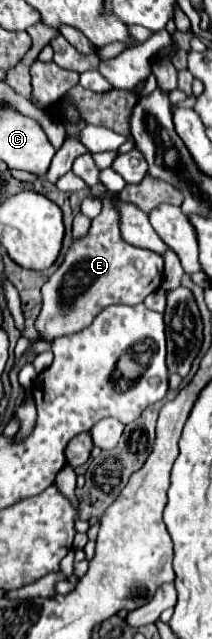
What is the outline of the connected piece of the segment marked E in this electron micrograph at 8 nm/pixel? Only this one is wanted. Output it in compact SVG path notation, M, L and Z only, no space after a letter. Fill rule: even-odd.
M97 184L91 188L91 194L99 196L103 202L101 214L91 222L89 234L71 244L57 272L41 288L43 308L35 320L35 328L45 342L87 328L93 318L111 304L143 302L161 286L163 280L163 256L131 246L121 238L119 222L111 220L111 202L115 198L107 196L107 188Z

